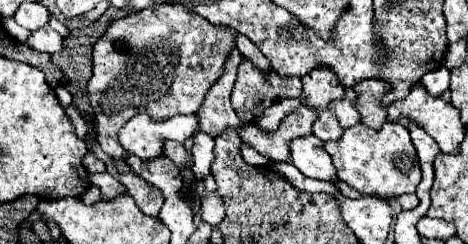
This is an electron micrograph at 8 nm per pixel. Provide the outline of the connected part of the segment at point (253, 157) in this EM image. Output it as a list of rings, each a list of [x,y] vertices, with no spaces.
[[[242,144],[240,154],[246,160],[246,164],[250,164],[250,166],[268,166],[268,160],[264,156],[260,156],[254,148],[248,148],[246,144]]]

